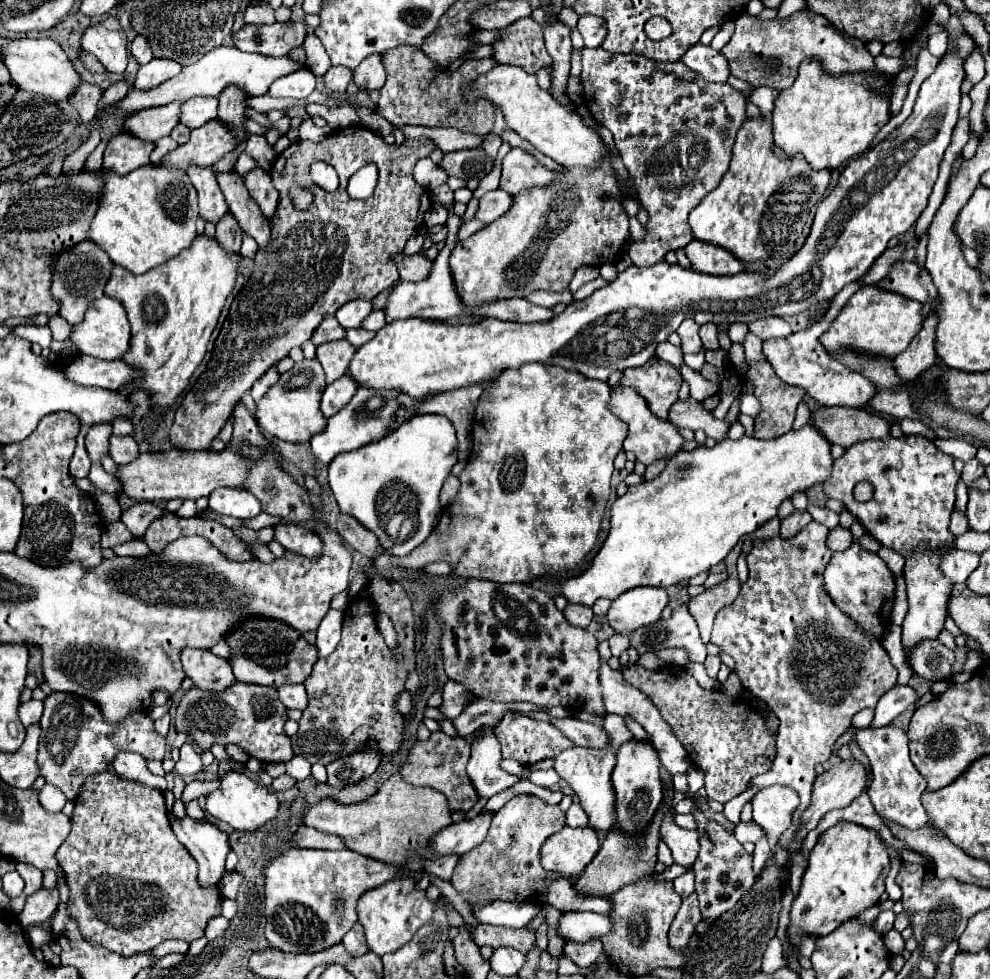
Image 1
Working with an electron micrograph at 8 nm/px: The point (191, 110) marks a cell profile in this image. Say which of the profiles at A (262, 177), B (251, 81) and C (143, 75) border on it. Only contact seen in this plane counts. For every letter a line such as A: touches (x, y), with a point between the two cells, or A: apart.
A: apart
B: touches (200, 95)
C: apart

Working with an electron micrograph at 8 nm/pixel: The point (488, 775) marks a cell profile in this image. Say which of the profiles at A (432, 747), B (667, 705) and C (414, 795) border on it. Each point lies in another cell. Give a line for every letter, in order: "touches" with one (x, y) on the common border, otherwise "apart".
A: touches (468, 774)
B: apart
C: apart

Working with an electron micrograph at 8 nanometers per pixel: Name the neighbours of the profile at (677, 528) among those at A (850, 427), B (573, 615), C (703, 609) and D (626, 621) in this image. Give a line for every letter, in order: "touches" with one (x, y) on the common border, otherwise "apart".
A: touches (820, 433)
B: touches (580, 603)
C: touches (730, 551)
D: touches (641, 586)

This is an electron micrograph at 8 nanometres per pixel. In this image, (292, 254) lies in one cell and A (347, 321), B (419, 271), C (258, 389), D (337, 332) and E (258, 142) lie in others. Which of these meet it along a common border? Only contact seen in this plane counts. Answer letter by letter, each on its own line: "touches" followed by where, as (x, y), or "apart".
A: touches (350, 301)
B: touches (395, 265)
C: touches (261, 375)
D: touches (320, 324)
E: touches (272, 163)

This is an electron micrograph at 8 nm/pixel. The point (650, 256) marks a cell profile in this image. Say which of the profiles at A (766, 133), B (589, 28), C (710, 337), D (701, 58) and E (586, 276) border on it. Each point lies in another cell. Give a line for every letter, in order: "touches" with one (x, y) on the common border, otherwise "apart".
A: touches (718, 184)
B: touches (593, 47)
C: apart
D: touches (700, 74)
E: apart

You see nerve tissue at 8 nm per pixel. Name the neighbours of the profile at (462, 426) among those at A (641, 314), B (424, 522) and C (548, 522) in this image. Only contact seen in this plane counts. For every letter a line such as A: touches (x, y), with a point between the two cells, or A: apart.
A: touches (460, 387)
B: touches (450, 423)
C: touches (471, 425)

